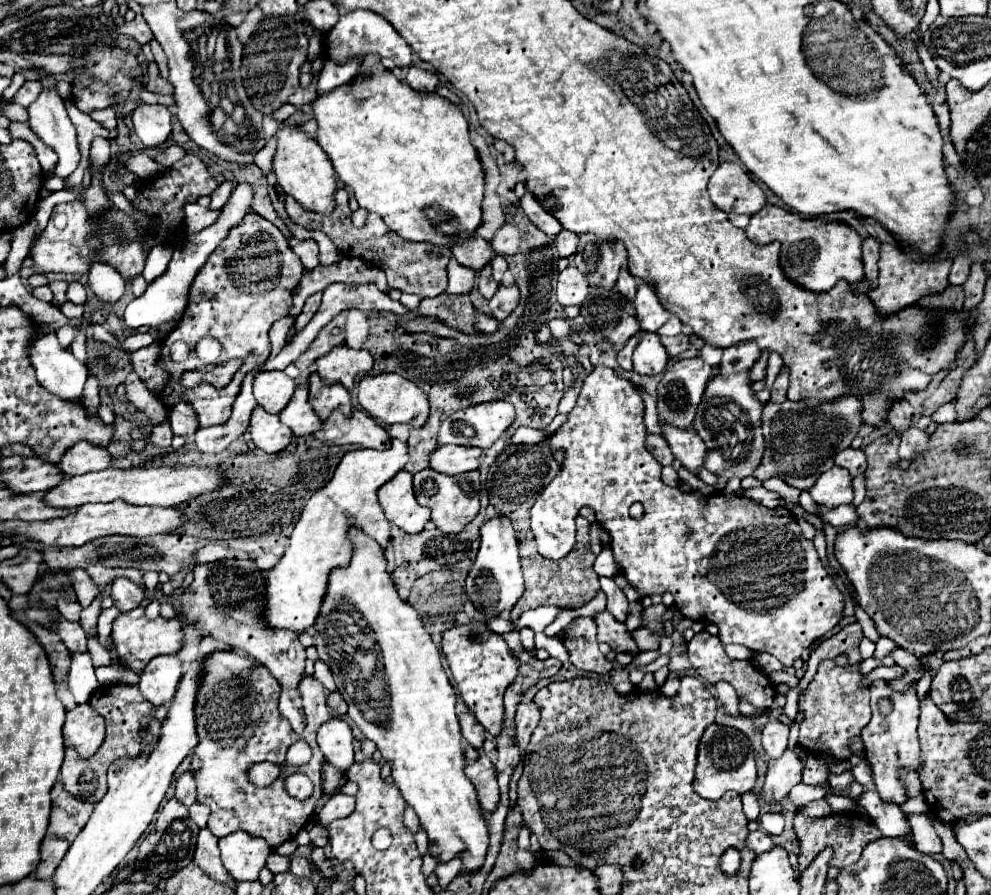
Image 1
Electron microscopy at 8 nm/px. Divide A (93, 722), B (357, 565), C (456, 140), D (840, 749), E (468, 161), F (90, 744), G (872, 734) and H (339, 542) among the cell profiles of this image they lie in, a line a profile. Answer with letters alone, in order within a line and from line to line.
A F
B
C E
D
G
H

